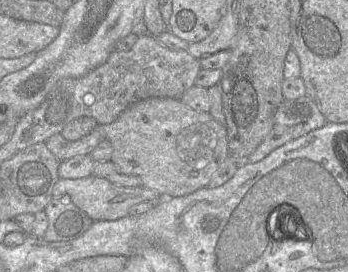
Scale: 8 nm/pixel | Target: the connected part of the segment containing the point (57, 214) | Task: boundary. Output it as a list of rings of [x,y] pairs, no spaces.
[[[52,198],[44,211],[48,227],[42,239],[47,242],[74,240],[93,223],[89,216],[66,198]]]

